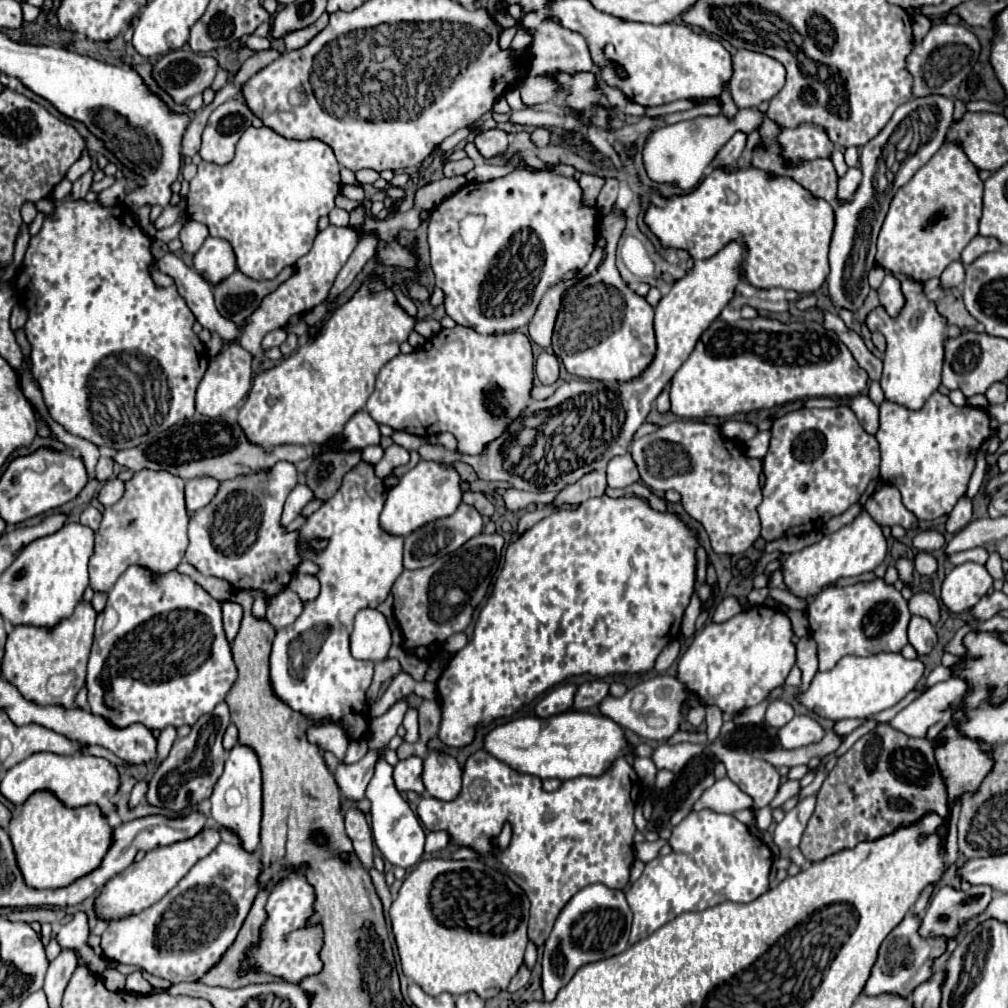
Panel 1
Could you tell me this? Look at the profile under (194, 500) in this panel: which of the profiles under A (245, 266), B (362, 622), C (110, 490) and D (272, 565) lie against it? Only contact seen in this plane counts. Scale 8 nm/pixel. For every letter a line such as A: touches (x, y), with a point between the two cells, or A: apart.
A: apart
B: apart
C: apart
D: touches (209, 502)

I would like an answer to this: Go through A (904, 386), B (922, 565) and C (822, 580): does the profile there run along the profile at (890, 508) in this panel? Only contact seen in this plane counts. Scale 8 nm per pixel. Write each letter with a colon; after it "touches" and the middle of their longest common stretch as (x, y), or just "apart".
A: apart
B: apart
C: touches (873, 518)

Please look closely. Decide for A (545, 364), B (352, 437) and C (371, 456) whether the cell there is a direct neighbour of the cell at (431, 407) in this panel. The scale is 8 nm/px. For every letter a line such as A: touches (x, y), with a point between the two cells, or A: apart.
A: touches (533, 369)
B: touches (370, 416)
C: apart

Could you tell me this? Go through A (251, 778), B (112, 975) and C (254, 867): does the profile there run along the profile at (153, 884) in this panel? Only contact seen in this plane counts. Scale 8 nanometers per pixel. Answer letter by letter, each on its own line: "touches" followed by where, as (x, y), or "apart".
A: touches (219, 828)
B: apart
C: touches (172, 887)

